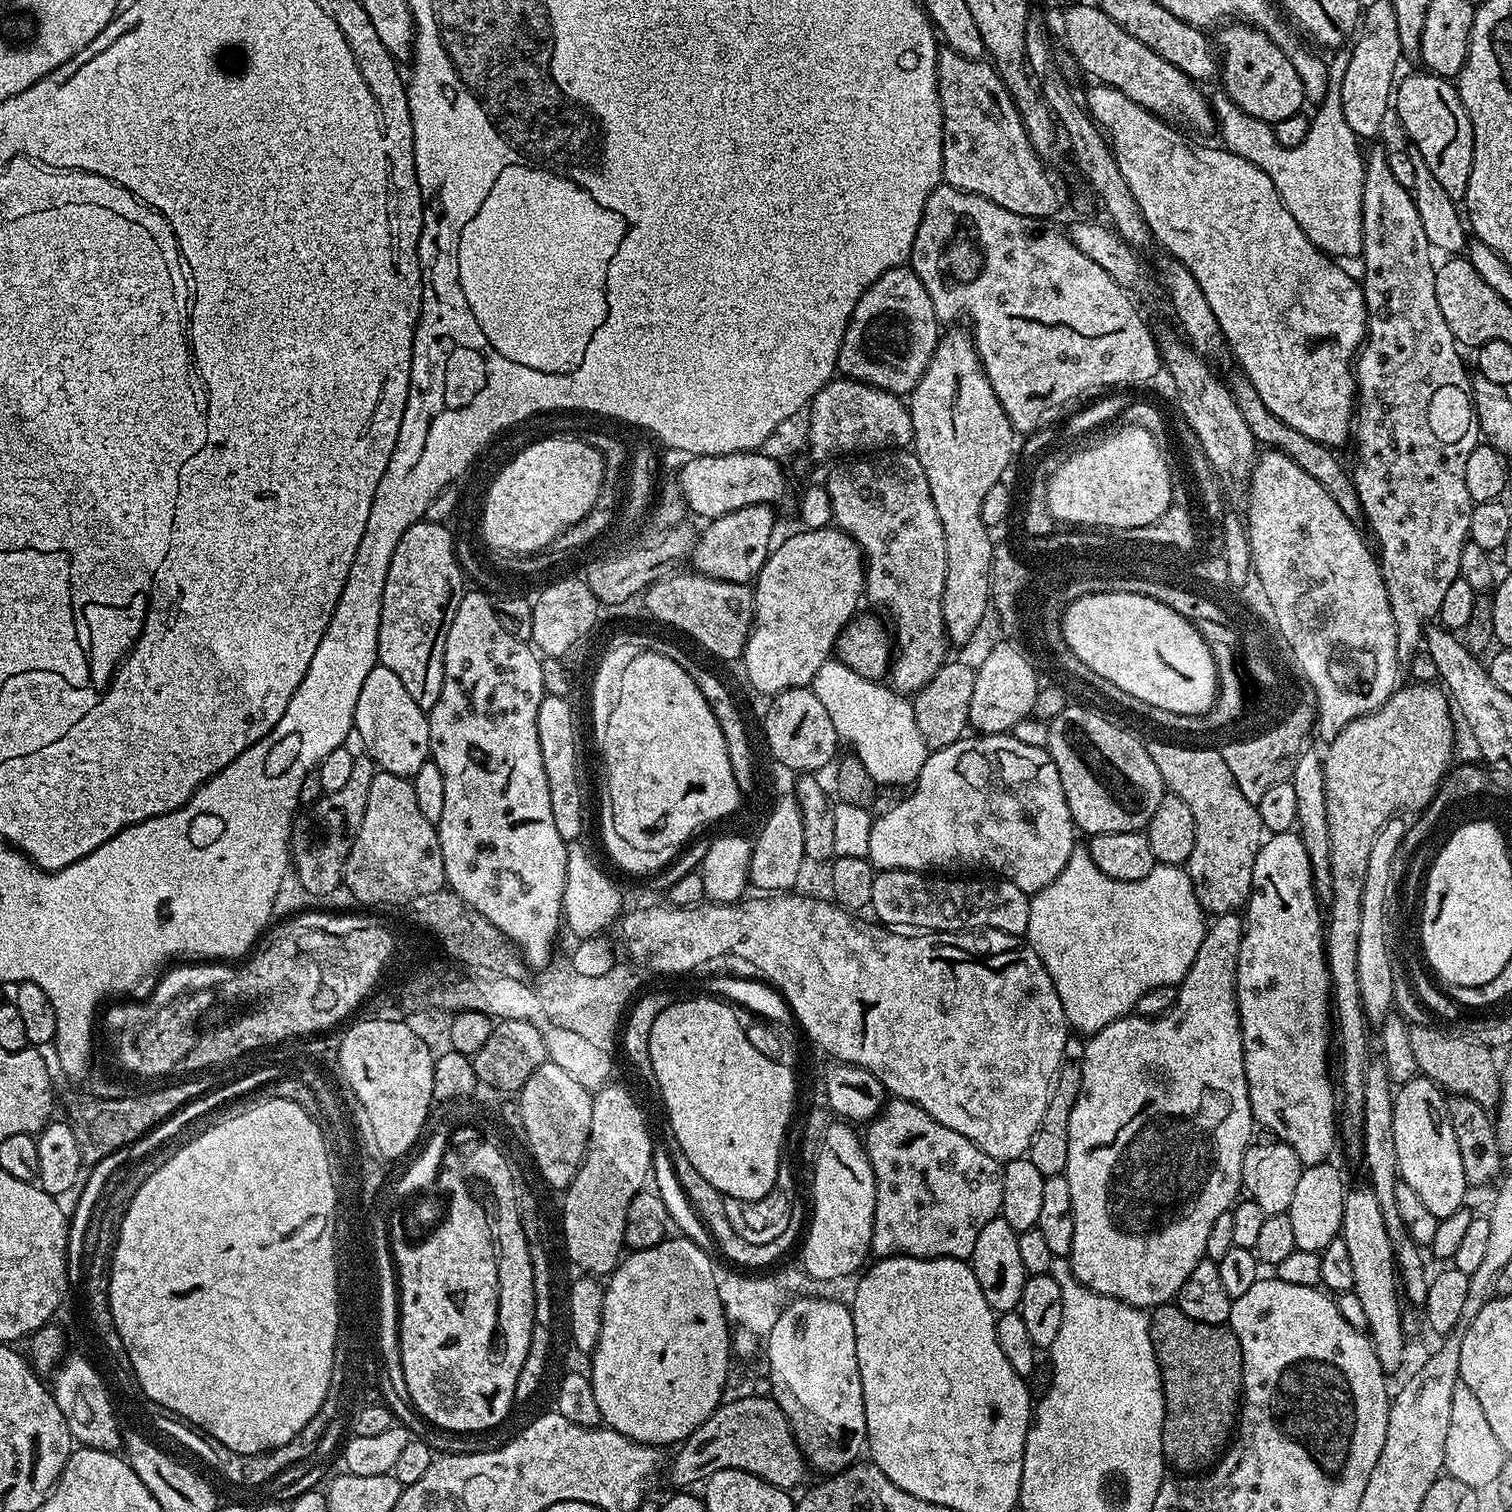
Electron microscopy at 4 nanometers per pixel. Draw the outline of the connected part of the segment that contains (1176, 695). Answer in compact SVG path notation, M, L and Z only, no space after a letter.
M1090 593L1088 596L1078 597L1064 609L1063 613L1063 638L1067 651L1074 655L1089 667L1095 674L1100 674L1106 678L1106 681L1113 683L1114 686L1120 688L1121 691L1128 695L1133 695L1134 698L1140 699L1147 704L1149 709L1161 708L1162 710L1177 712L1179 714L1187 714L1190 716L1201 717L1204 713L1213 708L1218 693L1217 689L1217 670L1215 658L1212 657L1211 648L1203 640L1199 627L1193 621L1182 618L1182 614L1178 614L1174 610L1170 610L1170 606L1162 606L1162 602L1158 602L1149 596L1143 596L1138 593Z

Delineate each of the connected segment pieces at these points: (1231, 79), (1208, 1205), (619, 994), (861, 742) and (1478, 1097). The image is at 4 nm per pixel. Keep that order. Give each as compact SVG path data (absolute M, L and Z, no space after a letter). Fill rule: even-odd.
M1228 22L1221 28L1224 29L1220 37L1215 37L1214 44L1218 49L1222 80L1224 76L1223 91L1228 97L1239 108L1246 110L1246 114L1270 125L1299 113L1306 104L1304 84L1298 78L1290 58L1278 50L1276 41L1259 28L1243 22Z
M1235 912L1215 917L1205 931L1202 946L1198 946L1198 958L1194 958L1186 978L1176 988L1176 1001L1169 1012L1163 1012L1160 1016L1129 1014L1121 1020L1110 1022L1110 1026L1087 1037L1084 1056L1079 1060L1082 1066L1082 1086L1074 1102L1074 1110L1070 1110L1068 1157L1062 1173L1070 1182L1070 1202L1074 1218L1070 1267L1072 1275L1082 1286L1098 1294L1106 1294L1115 1300L1133 1304L1136 1308L1151 1310L1158 1304L1169 1303L1175 1297L1182 1282L1190 1278L1190 1270L1194 1270L1194 1266L1198 1266L1198 1262L1205 1259L1204 1251L1210 1226L1214 1226L1214 1221L1237 1203L1242 1192L1242 1158L1254 1140L1254 1121L1246 1082L1240 1015L1236 1009L1236 967L1245 927L1245 921Z
M618 962L605 974L600 974L597 977L591 977L586 974L578 974L577 971L569 967L564 968L548 975L544 982L537 987L539 998L541 999L542 1007L545 1008L545 1013L549 1015L550 1020L556 1026L565 1027L566 1030L571 1030L574 1034L581 1035L582 1038L589 1040L594 1046L599 1048L613 1047L613 1043L618 1040L620 1025L633 998L641 991L640 986L646 977L645 969L635 962Z
M838 658L822 664L810 685L822 706L829 711L841 741L854 746L867 773L877 785L902 786L915 783L930 751L914 719L911 701L885 683L862 678Z
M1430 1024L1411 1025L1408 1033L1421 1075L1451 1095L1468 1097L1487 1110L1495 1109L1500 1102L1500 1066L1493 1049L1471 1037L1450 1036L1430 1027Z

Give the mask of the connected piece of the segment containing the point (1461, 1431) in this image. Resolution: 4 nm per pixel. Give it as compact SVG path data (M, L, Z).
M1456 1384L1454 1403L1450 1406L1450 1431L1446 1434L1444 1466L1447 1475L1458 1478L1458 1482L1466 1482L1471 1488L1488 1490L1495 1485L1505 1459L1506 1453L1494 1435L1478 1397L1470 1391L1470 1386Z

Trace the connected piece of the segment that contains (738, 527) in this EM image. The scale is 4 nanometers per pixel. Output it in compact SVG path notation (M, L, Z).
M751 504L745 508L734 510L730 514L722 514L716 520L709 520L703 526L696 541L696 547L692 549L690 564L701 576L707 576L709 580L725 580L735 584L748 584L755 581L757 574L768 560L768 554L774 547L772 531L776 528L776 516L767 504Z

